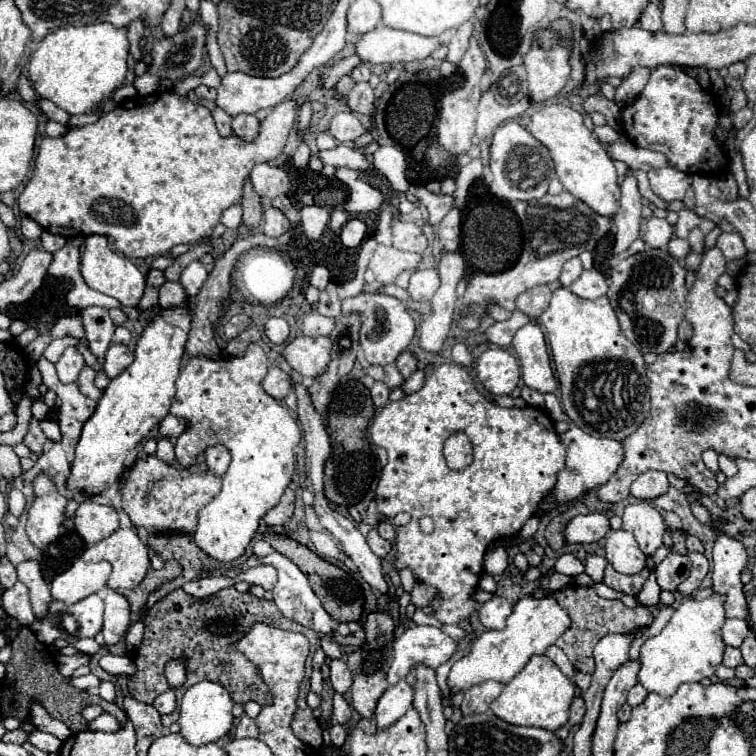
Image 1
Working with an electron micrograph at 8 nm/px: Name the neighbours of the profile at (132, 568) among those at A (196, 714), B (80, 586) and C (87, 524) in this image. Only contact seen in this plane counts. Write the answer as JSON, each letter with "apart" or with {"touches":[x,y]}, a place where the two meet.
{"A":"apart","B":{"touches":[97,561]},"C":{"touches":[104,538]}}

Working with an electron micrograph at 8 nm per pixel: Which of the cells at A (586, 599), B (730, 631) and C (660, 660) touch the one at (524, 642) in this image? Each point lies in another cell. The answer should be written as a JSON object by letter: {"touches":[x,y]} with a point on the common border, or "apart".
{"A":{"touches":[567,615]},"B":"apart","C":"apart"}

